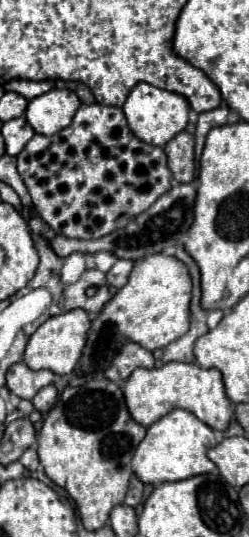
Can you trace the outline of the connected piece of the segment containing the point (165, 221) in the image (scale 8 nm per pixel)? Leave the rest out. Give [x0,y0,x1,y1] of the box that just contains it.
[29,185,197,259]

